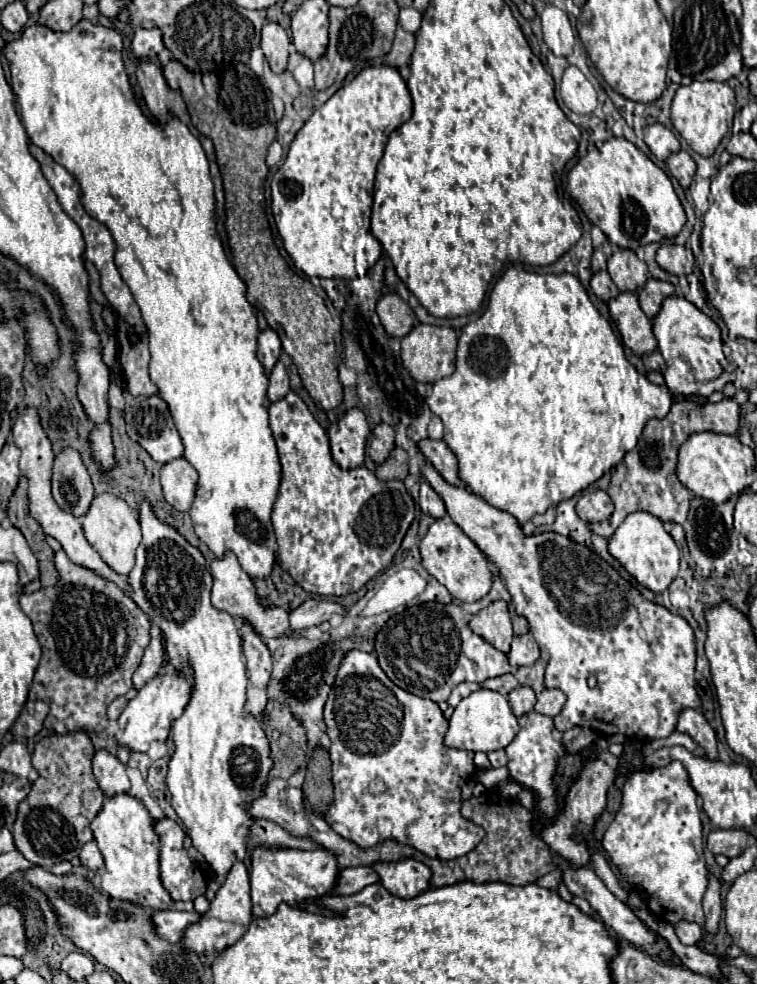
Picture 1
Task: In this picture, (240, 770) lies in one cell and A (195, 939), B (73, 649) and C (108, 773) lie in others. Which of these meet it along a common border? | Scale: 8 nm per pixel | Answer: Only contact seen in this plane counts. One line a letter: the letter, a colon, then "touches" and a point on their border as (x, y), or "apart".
A: touches (232, 866)
B: touches (140, 608)
C: apart

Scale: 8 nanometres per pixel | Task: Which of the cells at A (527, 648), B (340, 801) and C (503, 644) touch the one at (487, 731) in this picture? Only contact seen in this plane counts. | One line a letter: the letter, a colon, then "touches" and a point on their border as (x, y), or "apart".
A: apart
B: touches (453, 747)
C: apart

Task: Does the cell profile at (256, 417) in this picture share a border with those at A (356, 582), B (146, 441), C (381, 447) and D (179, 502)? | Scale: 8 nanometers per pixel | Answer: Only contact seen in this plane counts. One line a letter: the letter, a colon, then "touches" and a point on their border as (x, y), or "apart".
A: touches (279, 483)
B: touches (173, 422)
C: apart
D: touches (197, 480)

